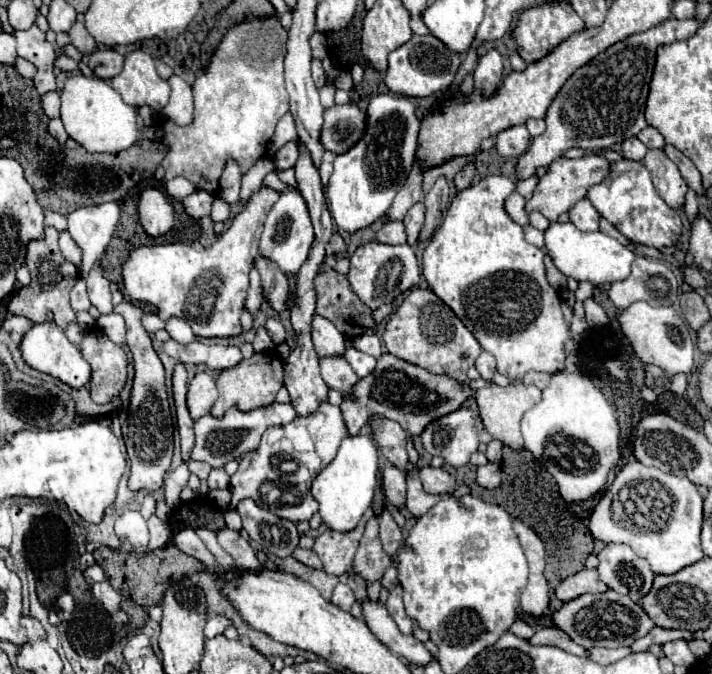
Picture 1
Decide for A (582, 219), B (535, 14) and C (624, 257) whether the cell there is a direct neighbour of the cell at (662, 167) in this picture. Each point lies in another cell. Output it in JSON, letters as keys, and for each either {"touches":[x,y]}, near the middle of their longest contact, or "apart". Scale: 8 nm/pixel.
{"A":"apart","B":"apart","C":"apart"}

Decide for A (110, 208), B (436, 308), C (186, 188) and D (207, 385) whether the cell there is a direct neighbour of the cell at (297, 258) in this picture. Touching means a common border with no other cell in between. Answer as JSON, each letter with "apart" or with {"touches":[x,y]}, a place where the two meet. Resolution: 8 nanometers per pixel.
{"A":"apart","B":"apart","C":"apart","D":"apart"}

